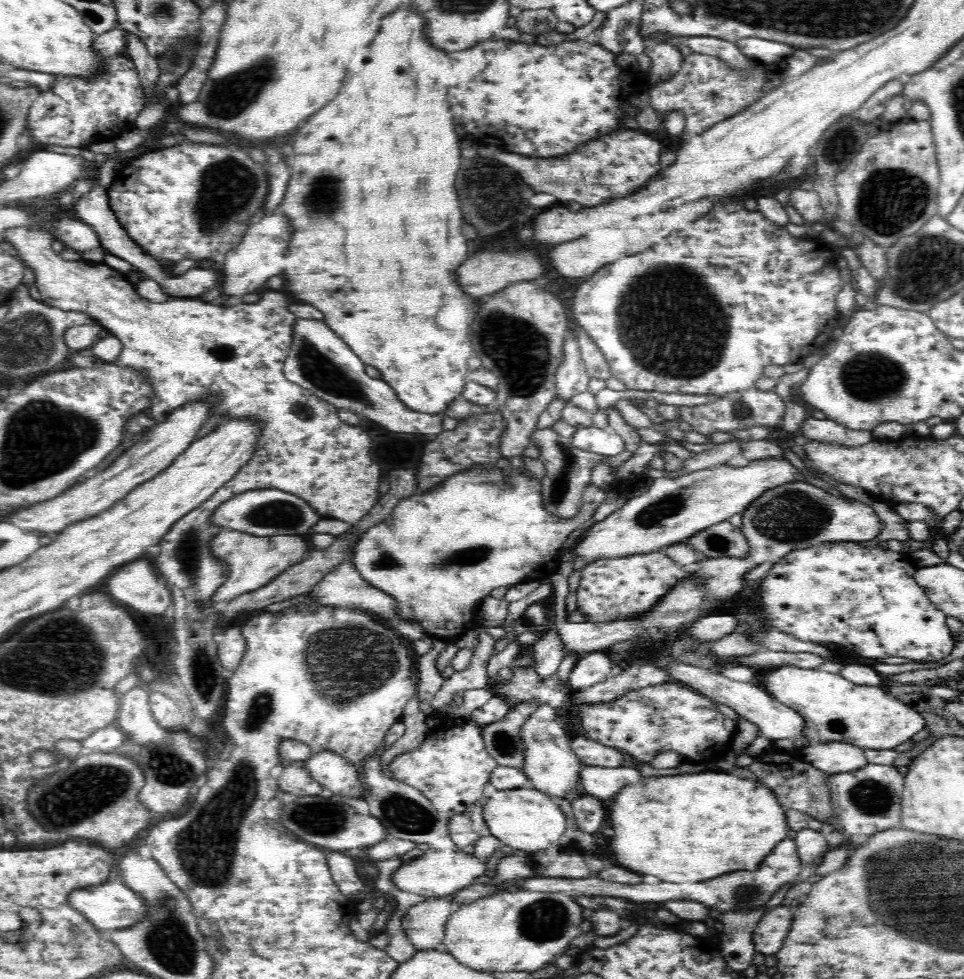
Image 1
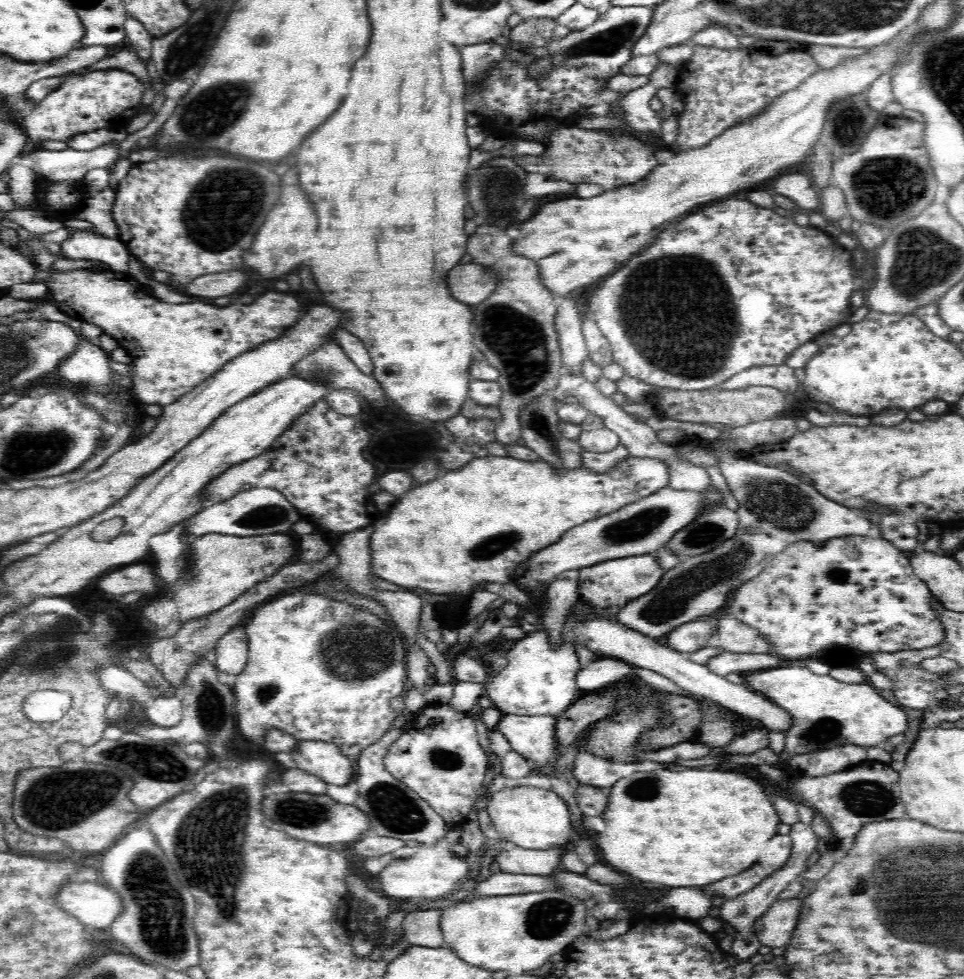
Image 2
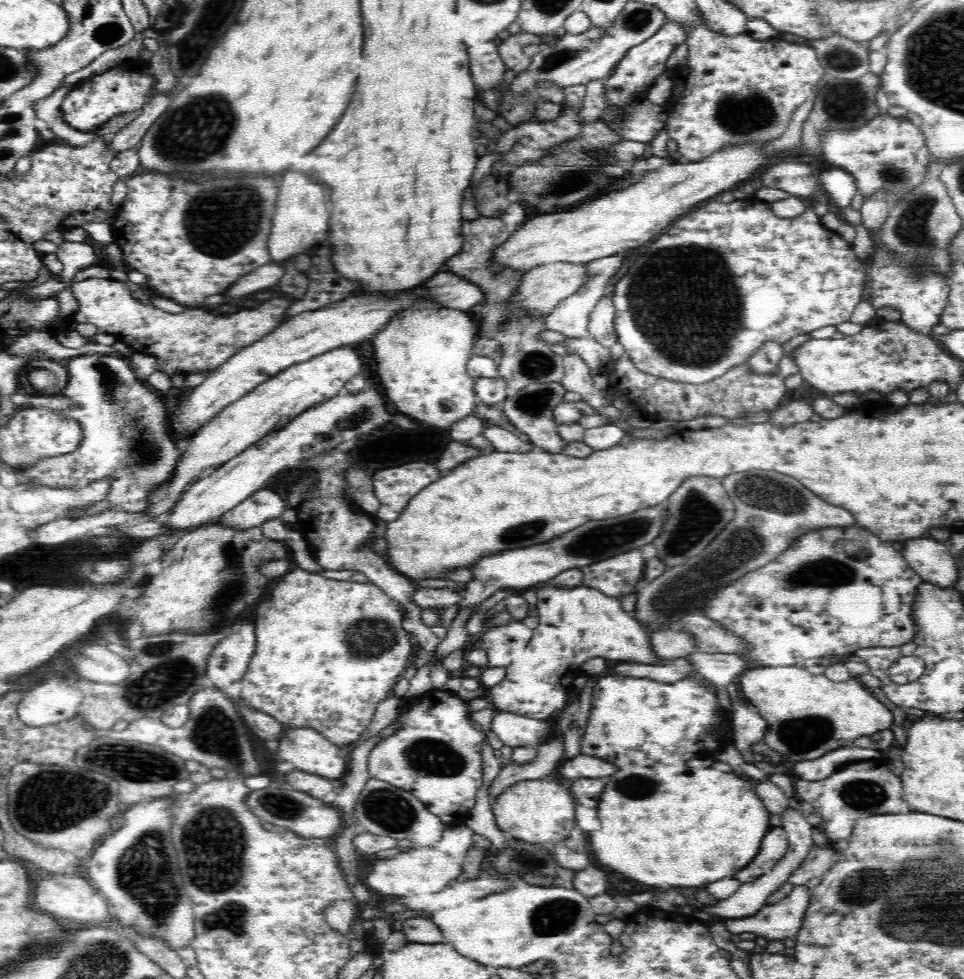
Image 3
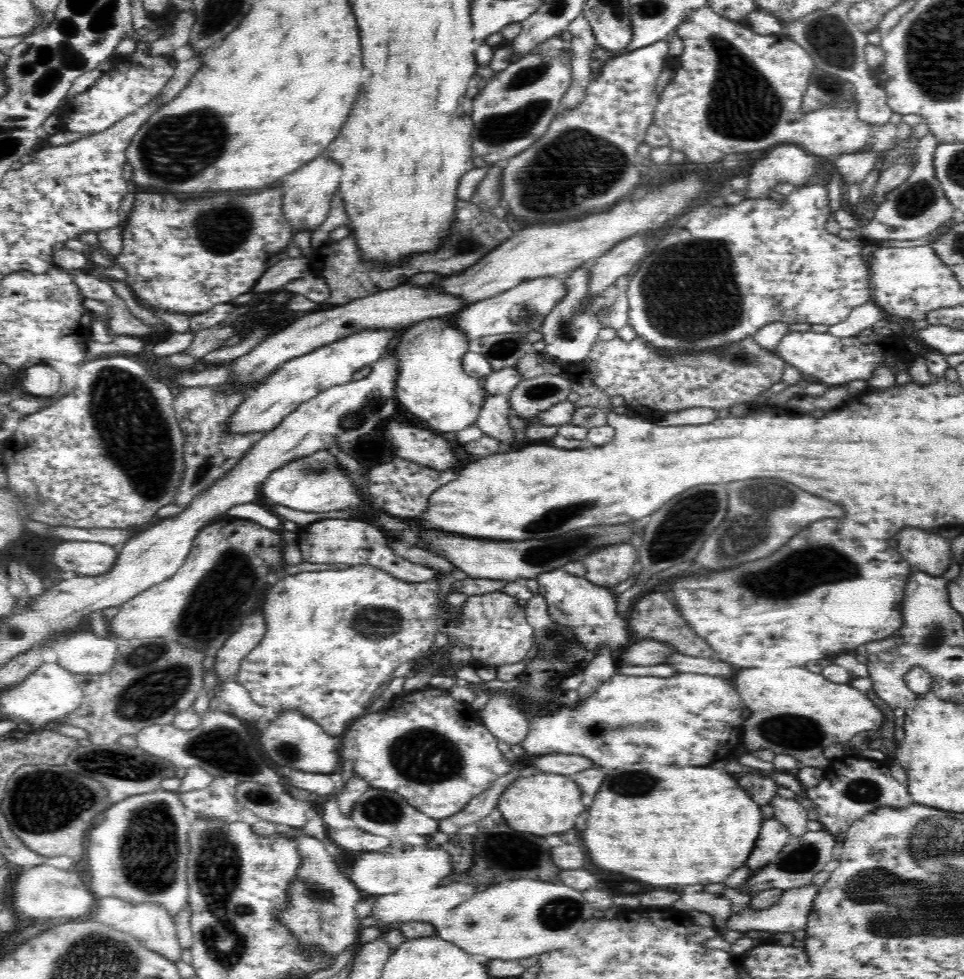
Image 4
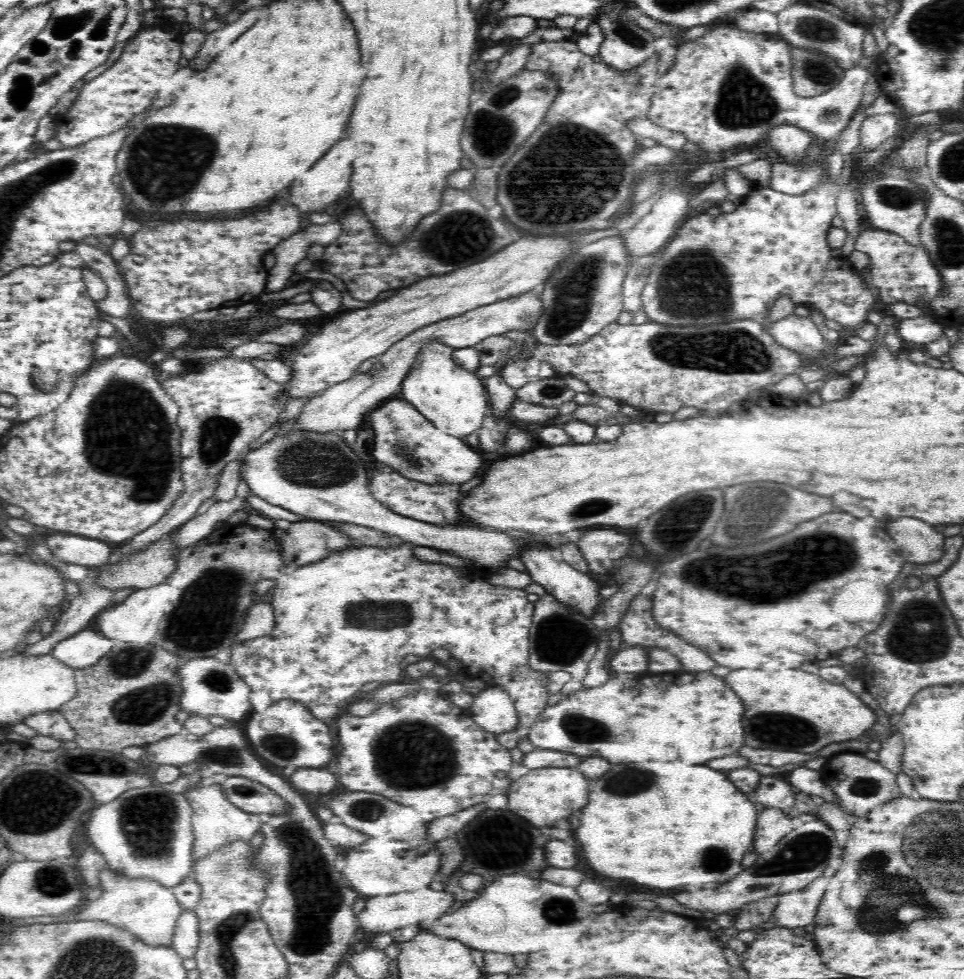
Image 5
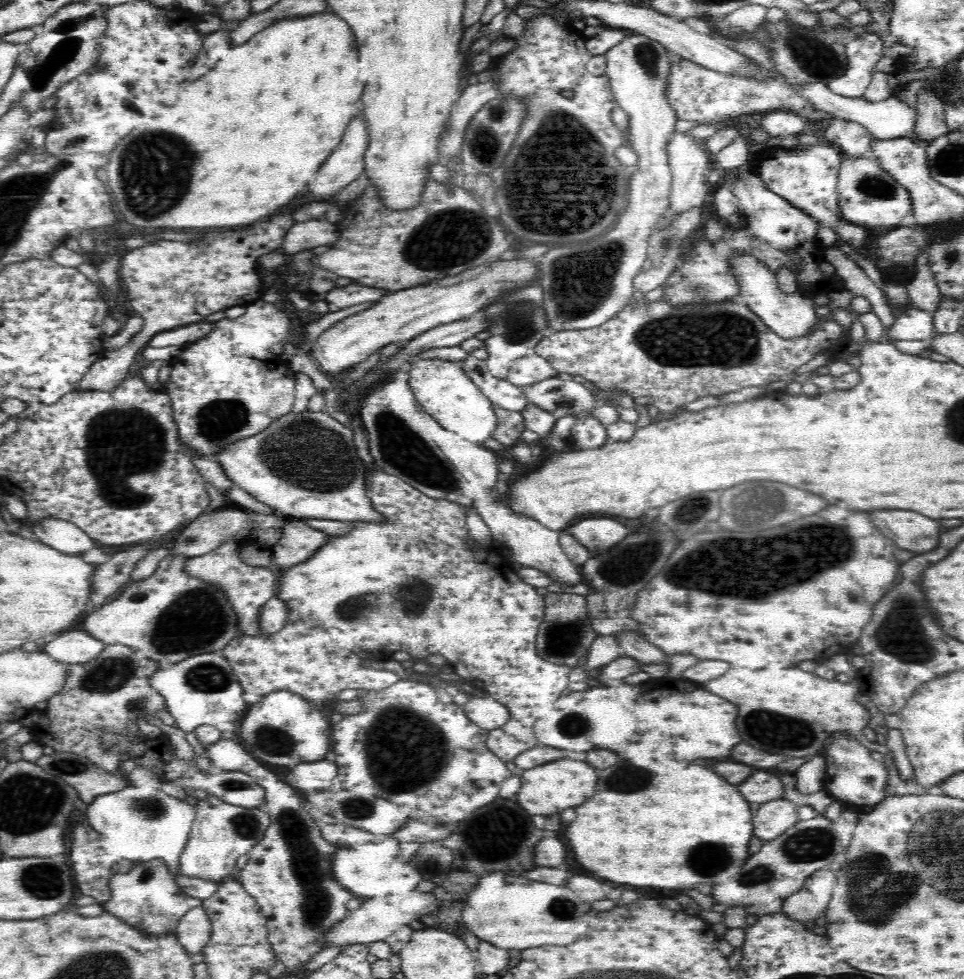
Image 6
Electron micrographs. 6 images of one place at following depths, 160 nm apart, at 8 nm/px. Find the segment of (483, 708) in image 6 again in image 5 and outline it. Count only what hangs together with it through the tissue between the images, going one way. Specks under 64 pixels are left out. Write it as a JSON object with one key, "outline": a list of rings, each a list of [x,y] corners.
{"outline":[[[490,686],[473,698],[469,707],[474,723],[494,735],[518,728],[518,712],[512,699],[500,687]]]}

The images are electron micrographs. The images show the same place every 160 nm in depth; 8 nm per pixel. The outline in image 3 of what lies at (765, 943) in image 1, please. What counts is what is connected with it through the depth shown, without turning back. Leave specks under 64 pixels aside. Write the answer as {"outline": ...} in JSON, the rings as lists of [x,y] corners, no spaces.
{"outline":[[[794,885],[786,898],[773,905],[763,906],[756,914],[739,919],[724,919],[732,934],[752,932],[768,940],[784,940],[800,932],[811,898],[806,885]]]}

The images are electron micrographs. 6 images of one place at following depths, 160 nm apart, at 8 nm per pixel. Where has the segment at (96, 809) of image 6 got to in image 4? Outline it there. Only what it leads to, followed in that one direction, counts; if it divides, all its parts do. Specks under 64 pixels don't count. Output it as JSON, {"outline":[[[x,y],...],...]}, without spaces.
{"outline":[[[164,789],[128,796],[124,798],[124,800],[120,800],[120,802],[116,802],[114,806],[110,806],[110,808],[104,812],[104,820],[100,822],[100,826],[94,826],[94,828],[90,830],[90,834],[88,834],[88,838],[90,838],[90,842],[88,842],[88,864],[90,864],[90,870],[92,870],[90,888],[96,898],[116,896],[126,902],[156,903],[156,905],[164,906],[164,909],[168,910],[168,913],[175,918],[182,906],[189,902],[189,886],[187,883],[186,870],[188,870],[188,856],[190,853],[190,845],[188,845],[188,832],[190,832],[190,826],[192,826],[190,822],[191,816],[184,806],[184,803],[180,800],[179,793],[168,792],[168,790]]]}

